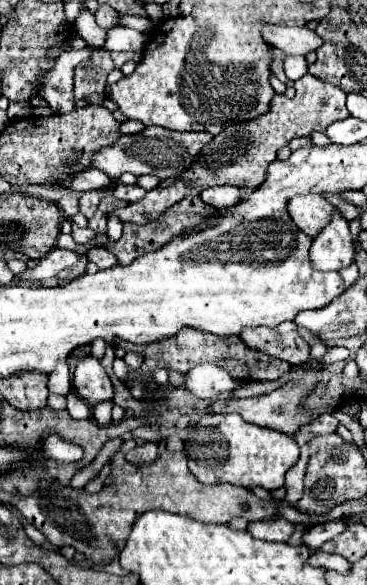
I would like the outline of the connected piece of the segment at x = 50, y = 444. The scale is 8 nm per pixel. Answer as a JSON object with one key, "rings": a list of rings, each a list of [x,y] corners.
{"rings":[[[54,433],[44,439],[44,453],[60,463],[72,463],[82,459],[82,449],[78,445],[72,445]]]}

